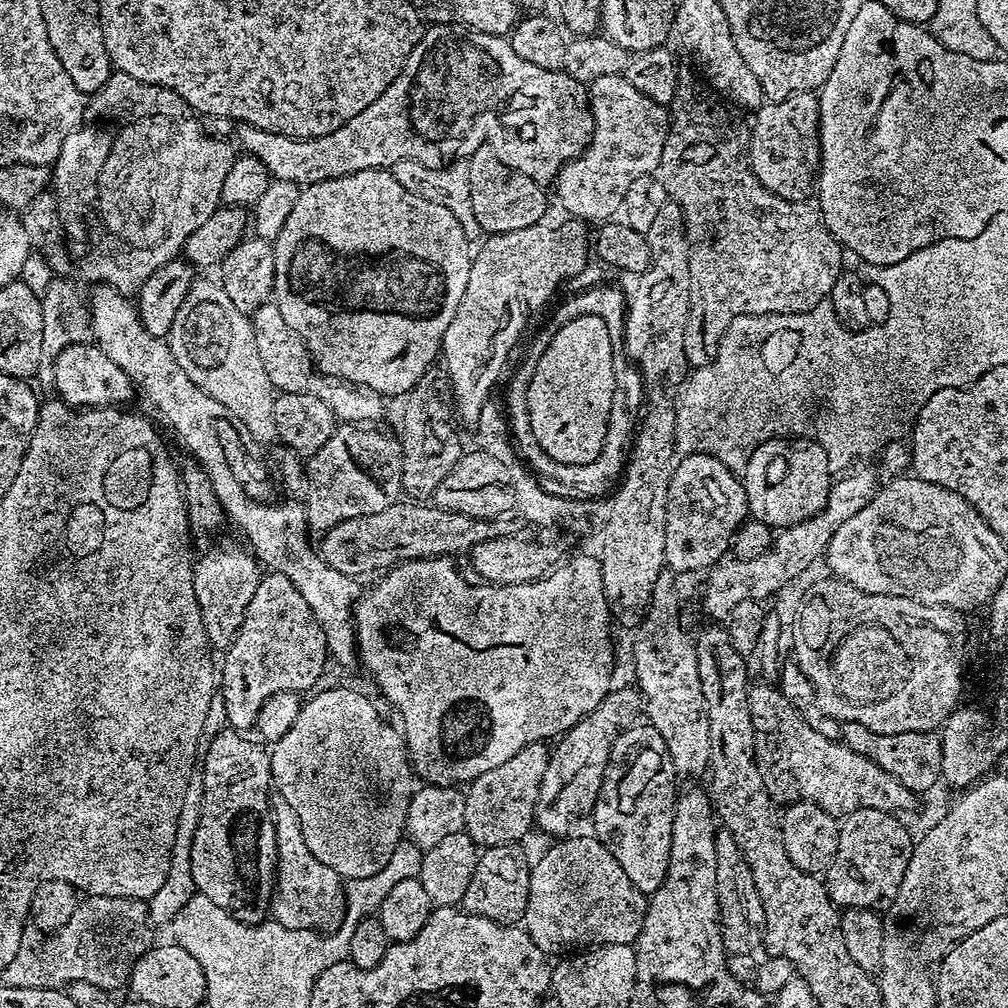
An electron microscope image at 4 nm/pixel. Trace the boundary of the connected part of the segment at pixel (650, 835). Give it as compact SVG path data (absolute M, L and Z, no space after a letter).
M637 722L621 732L620 737L612 743L612 753L600 787L600 799L590 810L593 828L591 831L596 839L608 847L614 858L618 858L618 866L626 870L630 882L634 882L638 891L645 894L657 892L668 876L674 814L678 799L676 780L678 781L678 773L670 758L666 742L662 742L662 734L658 734L658 730L654 730L647 722Z

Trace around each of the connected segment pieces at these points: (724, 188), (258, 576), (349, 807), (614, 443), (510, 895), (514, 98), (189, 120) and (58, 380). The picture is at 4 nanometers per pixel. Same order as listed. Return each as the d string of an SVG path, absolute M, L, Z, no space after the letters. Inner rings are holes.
M681 79L678 90L674 94L670 105L668 137L666 138L666 146L662 146L662 158L658 169L658 179L662 182L664 189L667 190L669 201L679 204L684 212L684 225L690 246L690 302L688 303L688 317L684 331L684 353L689 365L692 366L709 364L712 361L713 354L720 345L720 338L727 334L732 321L739 316L746 316L755 313L757 310L759 315L762 316L772 313L788 315L791 312L802 314L804 311L814 310L814 306L818 306L820 302L827 300L829 294L834 290L834 282L838 282L840 273L845 267L844 256L846 257L845 249L836 241L834 234L830 234L830 230L820 218L819 211L807 212L803 203L778 198L778 194L766 190L766 186L762 186L762 182L758 182L758 178L752 169L752 163L748 160L748 147L752 141L749 125L743 124L740 120L735 120L732 117L733 109L723 99L713 95L699 79L696 80Z
M216 548L205 556L197 555L192 566L194 598L198 598L202 626L213 649L227 650L234 642L246 606L250 606L250 598L254 598L254 590L258 590L262 579L262 568L255 555L244 552L236 548Z
M328 688L325 692L317 691L312 701L305 703L298 714L298 722L290 726L289 732L286 733L278 743L271 745L270 755L272 757L272 783L279 799L285 800L298 814L298 822L302 826L302 838L306 838L306 846L318 862L330 866L345 881L360 880L367 882L371 876L378 874L392 861L394 850L399 848L404 836L404 823L406 814L410 806L410 798L414 791L414 773L412 771L412 762L408 758L408 745L404 742L401 729L395 723L387 724L380 717L380 712L363 696L360 692L355 692L352 688Z
M616 360L614 364L614 374L614 395L611 399L610 418L607 419L606 438L603 439L602 450L599 456L594 458L594 462L579 465L577 470L573 471L576 473L572 476L573 483L571 486L557 488L556 494L560 497L575 500L603 499L617 487L623 475L626 467L628 445L635 433L644 404L644 401L642 402L642 392L644 390L643 386L645 387L645 385L639 369L637 369L635 365ZM616 400L620 400L620 404L624 404L624 416L628 416L628 420L624 420L624 416L620 416L620 412L616 412Z
M507 844L486 848L479 853L476 873L474 878L470 878L470 886L466 886L463 911L471 912L473 916L490 918L499 924L516 926L523 921L530 898L532 869L522 849L520 844Z
M432 26L425 31L424 36L418 42L418 46L414 46L410 58L406 58L398 78L394 78L394 82L390 82L390 86L386 86L386 90L382 90L380 97L374 102L370 102L370 106L366 106L366 110L362 110L362 114L350 118L350 122L346 122L346 126L342 126L330 134L319 136L313 140L296 140L292 136L283 136L280 132L273 132L267 128L259 128L249 124L237 123L235 128L236 140L244 147L241 149L247 155L256 158L266 168L272 180L294 182L301 186L326 182L327 180L342 178L350 174L358 174L362 170L374 170L375 168L388 170L391 169L392 165L398 162L406 162L407 160L418 162L427 168L442 168L456 163L457 160L463 160L472 156L474 150L485 146L491 146L499 160L506 166L518 170L518 174L526 174L526 178L530 178L534 183L548 186L555 181L561 168L564 168L571 160L576 159L576 157L588 149L588 144L594 134L595 125L592 109L588 107L588 94L585 85L568 76L563 70L551 72L550 70L542 70L540 66L530 66L530 62L522 62L522 58L518 58L518 54L514 54L511 39L482 34L481 32L457 30L452 26Z
M113 71L112 77L87 101L84 110L84 121L76 131L70 133L66 142L62 142L62 150L54 162L54 192L60 195L60 208L58 215L60 223L64 226L64 235L70 245L70 252L77 261L84 263L84 268L92 276L97 276L100 280L105 280L109 289L117 293L124 292L139 293L140 288L160 268L165 268L167 264L173 263L181 255L186 238L202 226L221 207L220 191L222 182L226 179L226 172L230 170L234 159L234 152L228 149L229 141L224 138L213 138L206 136L200 130L200 124L196 120L192 107L187 104L174 90L163 88L157 84L143 84L138 82L138 78L130 78L130 74L122 74Z
M92 342L66 346L66 350L59 352L51 361L50 371L54 389L60 395L57 397L76 410L124 406L134 393L132 379L114 366L114 362L110 362L102 349Z

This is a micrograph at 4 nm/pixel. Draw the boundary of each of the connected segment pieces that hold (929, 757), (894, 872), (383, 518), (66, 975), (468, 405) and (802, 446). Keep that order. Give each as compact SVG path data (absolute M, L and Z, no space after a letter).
M843 722L842 742L854 754L862 754L862 758L870 758L886 770L886 774L894 774L902 786L911 792L923 794L928 792L942 780L942 746L941 737L936 732L907 732L906 734L878 734L870 730L870 726L862 726L862 722Z
M859 808L843 821L840 855L826 876L828 893L837 908L871 908L883 913L884 908L901 899L914 836L900 820L903 819L891 812Z
M397 502L391 504L382 514L370 514L362 518L344 520L323 533L318 540L320 557L334 570L353 578L368 576L371 572L395 568L411 560L434 560L437 558L455 557L455 552L467 553L478 542L493 540L496 537L509 535L510 528L503 519L475 520L457 512L445 512L442 508L429 506L424 502Z
M92 898L81 902L74 914L70 914L70 922L56 932L43 932L35 926L25 927L18 954L14 954L14 962L10 962L2 973L3 983L10 988L64 990L76 982L94 982L94 986L109 994L115 993L115 988L123 989L132 965L149 950L150 942L149 925L136 924L145 919L145 909L128 906L125 912L120 912L119 906L112 898Z
M572 218L561 228L537 226L526 230L498 232L487 237L480 249L475 249L470 266L470 278L466 282L466 294L446 326L446 334L440 343L440 356L444 360L443 375L447 376L452 389L454 412L457 417L464 416L466 423L475 425L482 414L483 404L490 400L492 387L500 380L504 367L508 364L508 355L512 347L520 340L524 327L528 324L532 312L536 312L556 292L563 280L576 276L590 260L590 236L584 233L585 225Z
M777 438L767 440L750 458L742 473L742 483L748 499L751 519L764 523L771 530L783 530L806 522L826 506L828 490L834 483L833 473L828 471L828 459L815 441L807 438Z

